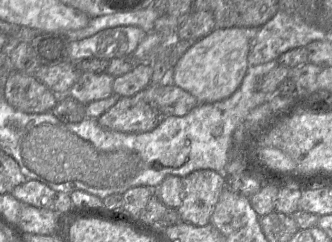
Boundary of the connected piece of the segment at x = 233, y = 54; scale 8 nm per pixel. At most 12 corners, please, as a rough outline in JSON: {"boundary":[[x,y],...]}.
{"boundary":[[216,28],[173,67],[199,103],[230,97],[248,70],[253,28]]}

